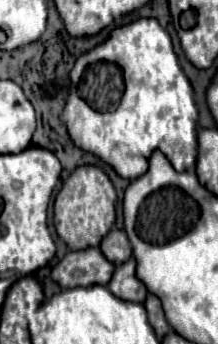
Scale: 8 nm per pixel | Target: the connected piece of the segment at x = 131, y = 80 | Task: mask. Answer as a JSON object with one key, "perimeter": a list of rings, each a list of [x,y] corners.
{"perimeter":[[[137,19],[121,29],[115,29],[105,43],[81,55],[73,71],[83,71],[83,93],[79,91],[79,83],[73,87],[73,91],[70,87],[63,121],[67,123],[69,135],[77,147],[101,157],[117,171],[117,175],[125,179],[137,179],[143,175],[149,167],[151,153],[157,149],[171,159],[175,171],[187,171],[195,167],[199,111],[193,99],[193,87],[179,67],[169,33],[157,23],[157,19]]]}

